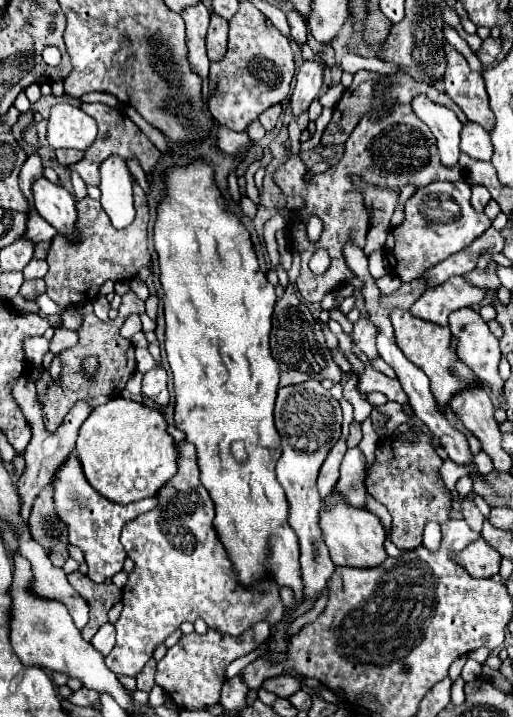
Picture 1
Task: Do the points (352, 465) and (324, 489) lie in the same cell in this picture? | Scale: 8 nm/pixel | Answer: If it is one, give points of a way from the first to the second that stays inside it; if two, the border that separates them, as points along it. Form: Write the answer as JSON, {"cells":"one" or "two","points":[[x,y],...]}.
{"cells":"two","points":[[332,494],[333,487],[335,487],[337,481],[339,480],[340,466],[343,457],[345,456],[345,453],[348,451],[348,448]]}

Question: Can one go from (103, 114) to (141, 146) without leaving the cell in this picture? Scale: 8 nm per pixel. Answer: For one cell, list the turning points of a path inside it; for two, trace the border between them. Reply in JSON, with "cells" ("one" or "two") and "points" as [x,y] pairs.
{"cells":"one","points":[[122,133]]}

